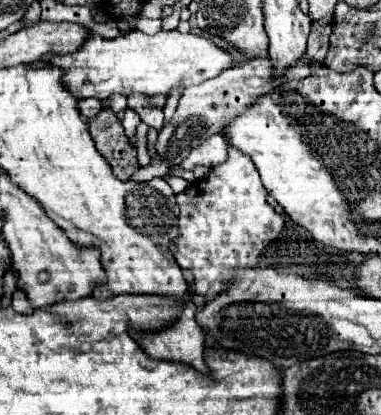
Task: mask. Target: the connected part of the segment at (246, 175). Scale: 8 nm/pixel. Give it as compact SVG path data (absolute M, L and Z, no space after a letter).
M227 141L227 161L219 163L209 171L205 179L193 181L183 193L177 195L177 205L181 209L179 215L179 237L173 239L171 253L181 269L189 269L193 273L193 289L197 295L215 297L223 293L233 279L231 269L245 269L245 267L257 267L259 261L255 261L263 251L263 225L283 225L281 213L277 213L267 203L267 191L259 179L259 173L253 165L253 161L243 155L239 149L233 149Z

